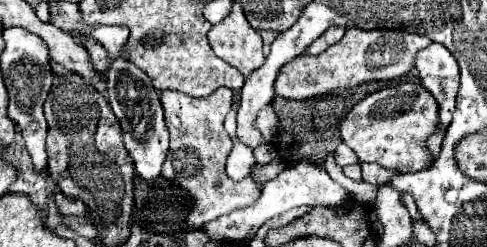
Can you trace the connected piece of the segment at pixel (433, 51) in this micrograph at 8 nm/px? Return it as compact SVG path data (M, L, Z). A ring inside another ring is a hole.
M430 44L428 48L420 50L414 58L414 66L418 68L422 86L436 98L436 104L438 104L440 130L436 130L436 134L432 134L432 138L428 138L428 152L432 154L432 162L434 162L440 156L440 146L442 146L444 134L446 134L452 114L454 114L454 102L456 102L456 94L458 94L458 86L460 86L460 70L456 66L456 58L448 52L448 48L440 46L440 44Z

